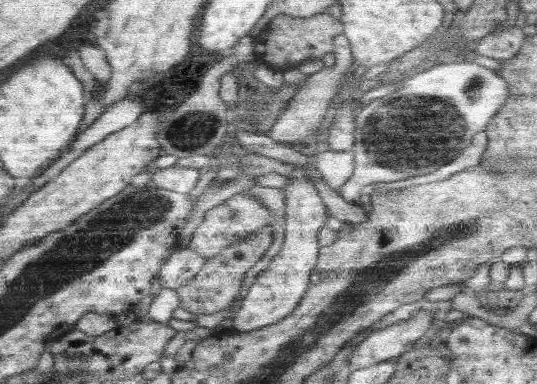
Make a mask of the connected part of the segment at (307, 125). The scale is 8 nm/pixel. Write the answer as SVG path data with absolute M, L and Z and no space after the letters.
M342 34L334 37L333 52L336 63L330 69L323 68L321 71L308 76L306 82L299 88L298 92L289 100L287 107L280 112L275 120L274 128L268 131L270 138L275 138L278 143L285 143L290 146L305 146L303 142L308 136L316 136L322 132L321 122L329 108L330 102L334 99L343 76L352 67L350 41Z

